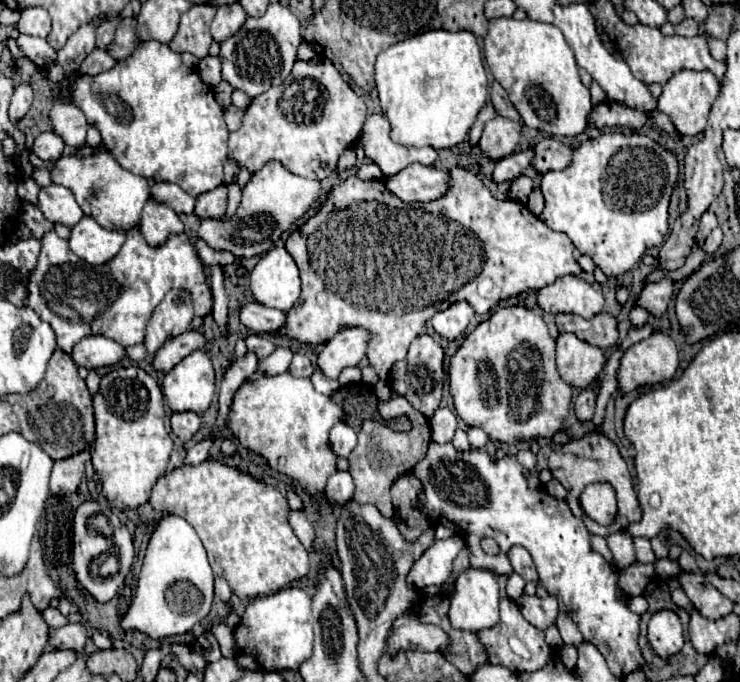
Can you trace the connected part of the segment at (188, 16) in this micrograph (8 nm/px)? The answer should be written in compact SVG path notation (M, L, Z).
M199 4L199 6L191 6L183 16L181 16L181 24L179 24L179 32L175 34L175 38L169 42L171 50L183 54L183 52L191 52L197 58L205 58L207 54L203 54L203 48L207 50L211 44L211 20L215 16L217 8L209 6L209 4Z

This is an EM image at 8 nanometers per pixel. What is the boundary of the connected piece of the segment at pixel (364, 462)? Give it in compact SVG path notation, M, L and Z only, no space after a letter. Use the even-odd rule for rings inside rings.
M393 392L393 398L387 402L379 402L379 414L383 418L401 418L407 416L411 420L411 430L409 432L393 432L389 430L385 424L381 422L373 422L373 420L365 420L361 426L359 442L353 448L353 452L349 454L349 472L355 480L355 496L353 500L357 504L373 504L377 506L377 510L391 518L393 516L393 504L391 504L391 484L403 476L403 474L411 474L415 464L419 464L419 460L427 454L427 446L431 442L431 430L429 430L429 422L423 414L419 414L403 396Z

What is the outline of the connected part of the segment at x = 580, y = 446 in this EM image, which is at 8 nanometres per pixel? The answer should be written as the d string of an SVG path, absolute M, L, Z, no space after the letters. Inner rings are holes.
M589 432L587 436L579 438L579 440L573 440L573 442L567 442L565 446L561 446L559 450L555 450L551 456L549 456L549 470L551 474L563 484L563 488L567 490L567 506L571 508L571 512L577 516L577 518L583 518L587 530L591 534L599 534L599 536L609 536L613 532L619 532L619 530L625 530L629 524L633 522L639 522L641 520L641 508L639 508L639 500L637 500L637 494L633 490L633 484L631 484L631 474L625 466L625 460L621 458L617 446L605 438L601 432ZM599 480L605 480L609 482L613 488L615 488L615 494L617 494L617 516L613 520L613 524L609 526L601 526L597 524L595 520L587 518L581 510L581 504L579 504L579 494L583 492L583 488L587 484L595 484Z

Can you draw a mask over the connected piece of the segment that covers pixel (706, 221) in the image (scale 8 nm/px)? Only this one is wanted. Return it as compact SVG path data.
M705 212L705 214L701 216L701 220L699 220L699 232L697 232L697 236L695 236L695 244L703 242L703 240L707 238L707 234L709 234L715 226L717 226L717 216L711 214L711 212Z

